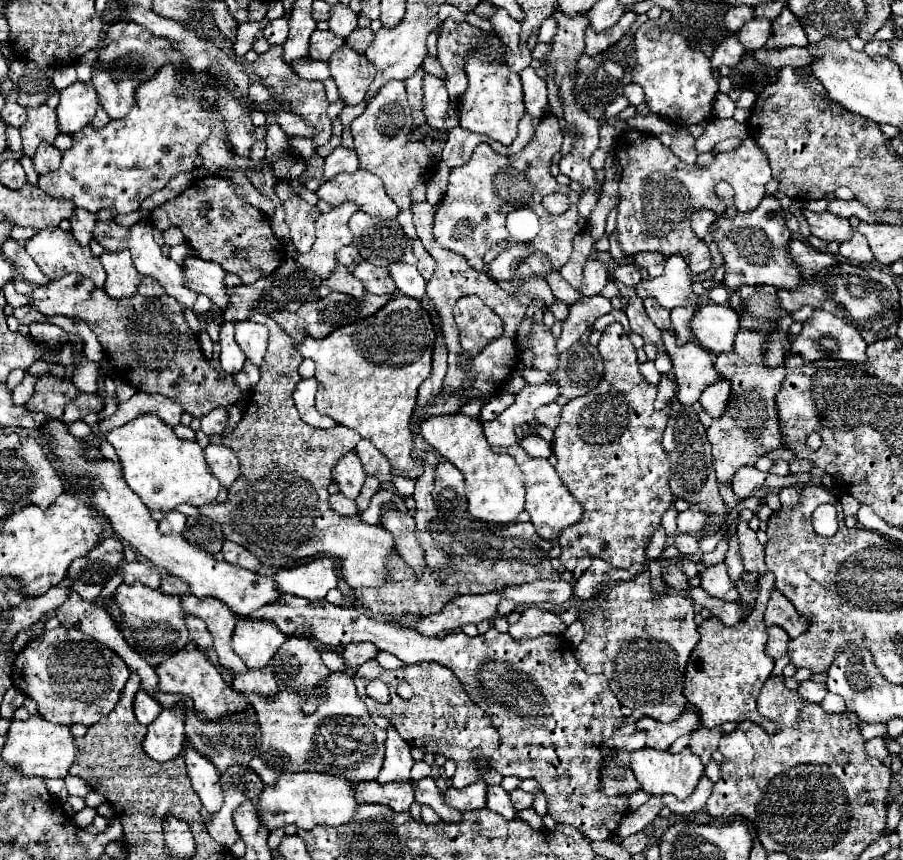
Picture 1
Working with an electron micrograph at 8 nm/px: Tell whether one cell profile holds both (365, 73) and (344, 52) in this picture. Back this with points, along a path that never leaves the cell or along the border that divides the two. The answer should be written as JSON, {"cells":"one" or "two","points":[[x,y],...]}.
{"cells":"one","points":[[364,74]]}

